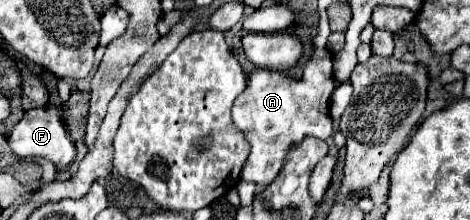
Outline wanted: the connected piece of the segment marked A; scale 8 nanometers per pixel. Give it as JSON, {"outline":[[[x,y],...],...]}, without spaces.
{"outline":[[[324,48],[314,50],[314,54],[324,54],[324,58],[312,56],[300,80],[292,80],[284,72],[270,70],[254,70],[250,74],[246,90],[236,98],[232,108],[234,126],[248,138],[252,146],[248,162],[240,172],[240,180],[268,186],[282,168],[290,144],[300,142],[304,136],[328,140],[334,134],[332,118],[328,116],[328,100],[336,86],[332,74],[332,52]]]}

